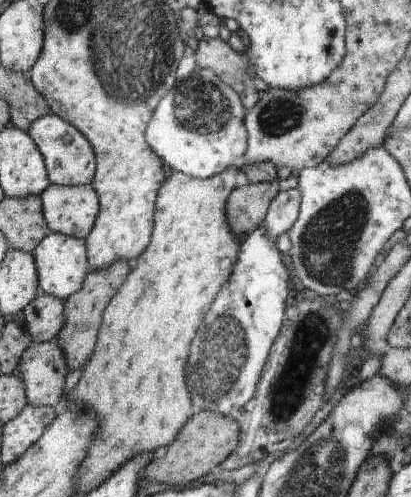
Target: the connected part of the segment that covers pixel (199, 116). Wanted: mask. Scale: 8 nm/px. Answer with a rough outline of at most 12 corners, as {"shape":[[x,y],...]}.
{"shape":[[214,71],[172,85],[145,139],[207,179],[247,149],[244,107]]}

